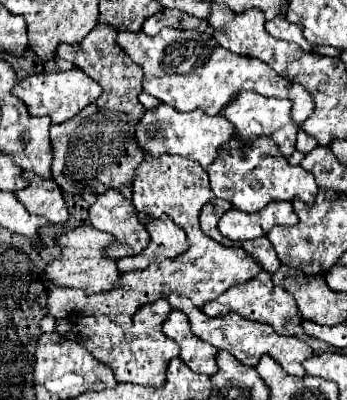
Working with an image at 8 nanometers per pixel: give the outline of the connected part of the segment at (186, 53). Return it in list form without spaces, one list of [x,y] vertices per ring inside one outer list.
[[[166,27],[152,37],[144,31],[118,31],[116,41],[122,51],[126,51],[126,55],[144,69],[144,91],[162,103],[172,105],[176,111],[202,109],[208,115],[216,115],[232,99],[232,95],[238,95],[244,89],[256,91],[264,97],[290,99],[292,119],[298,127],[302,127],[314,111],[314,99],[304,87],[280,77],[260,59],[226,51],[216,43],[214,37],[202,35],[200,31],[180,31]]]

